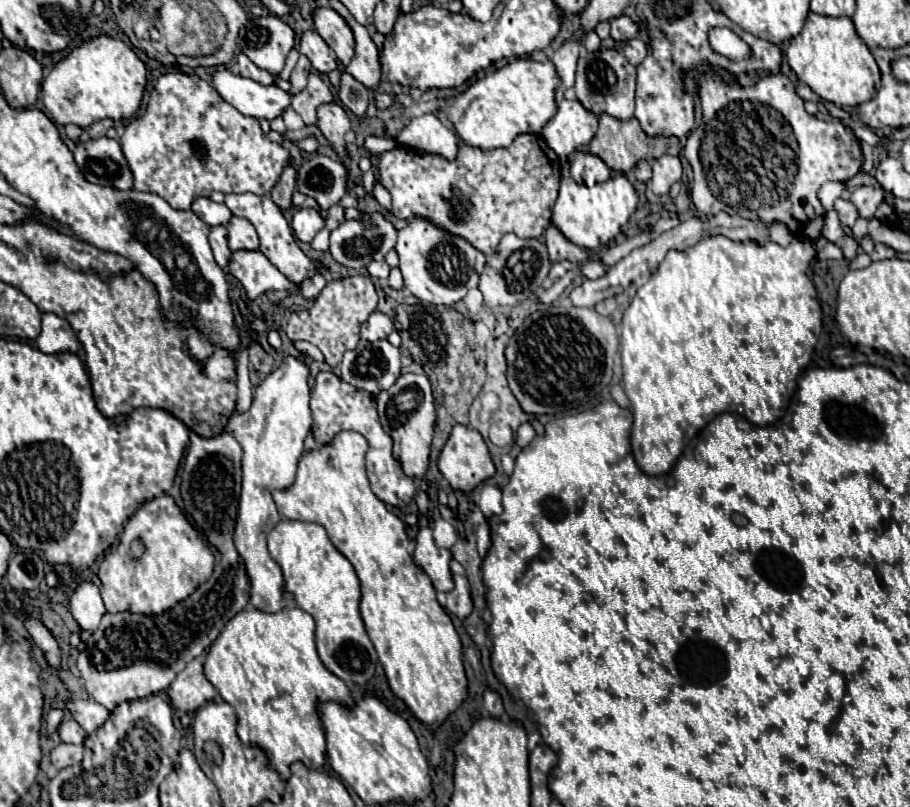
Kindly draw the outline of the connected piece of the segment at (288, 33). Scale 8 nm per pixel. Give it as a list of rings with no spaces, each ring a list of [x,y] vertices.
[[[262,15],[262,17],[254,17],[250,19],[238,35],[238,51],[246,53],[260,69],[270,71],[272,75],[278,75],[284,67],[286,55],[290,53],[290,49],[294,47],[294,31],[276,15]]]

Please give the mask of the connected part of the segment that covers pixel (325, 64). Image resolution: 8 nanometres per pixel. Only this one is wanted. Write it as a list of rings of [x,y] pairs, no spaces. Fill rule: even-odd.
[[[304,31],[302,33],[298,51],[310,59],[312,67],[318,73],[328,73],[328,71],[336,69],[336,55],[334,55],[334,51],[330,51],[326,41],[316,31]]]

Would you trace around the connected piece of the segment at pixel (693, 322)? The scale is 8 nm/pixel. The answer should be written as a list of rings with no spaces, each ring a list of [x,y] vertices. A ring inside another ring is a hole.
[[[712,235],[712,237],[704,237],[700,239],[696,245],[684,249],[684,251],[668,251],[666,259],[662,261],[662,265],[658,265],[658,269],[650,275],[648,283],[644,283],[636,297],[630,301],[630,305],[624,311],[624,319],[622,319],[622,335],[620,335],[620,347],[624,349],[624,391],[632,403],[632,413],[634,413],[634,425],[632,425],[632,451],[634,451],[634,459],[638,463],[638,467],[648,473],[648,475],[662,475],[666,471],[670,471],[670,467],[674,465],[674,461],[678,459],[678,455],[682,453],[684,445],[688,443],[688,439],[692,439],[714,415],[720,413],[735,413],[742,415],[748,419],[750,423],[758,425],[758,427],[766,427],[776,423],[784,409],[790,403],[790,395],[788,391],[794,391],[792,385],[796,383],[796,377],[800,375],[802,369],[806,369],[811,361],[812,353],[818,341],[816,333],[822,329],[822,311],[820,311],[820,303],[818,303],[818,295],[814,289],[814,283],[810,281],[808,267],[812,263],[812,259],[822,247],[824,247],[826,239],[820,235],[818,239],[810,241],[810,239],[794,239],[788,247],[780,247],[774,241],[766,241],[764,245],[756,243],[756,241],[732,241],[724,235]]]

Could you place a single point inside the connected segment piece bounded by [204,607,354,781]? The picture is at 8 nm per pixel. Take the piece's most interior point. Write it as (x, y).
(265, 665)

